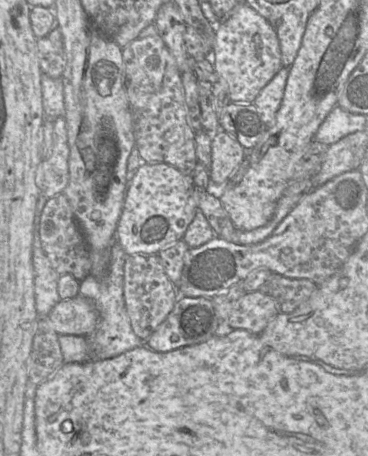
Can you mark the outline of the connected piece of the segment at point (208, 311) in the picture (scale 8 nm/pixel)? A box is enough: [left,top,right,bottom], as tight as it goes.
[144,296,221,352]

